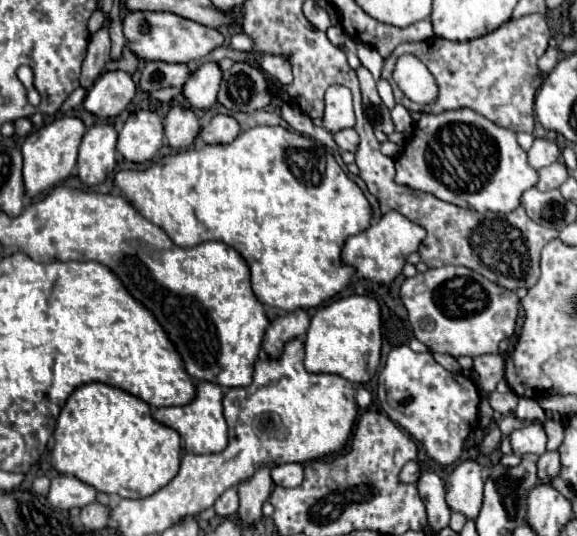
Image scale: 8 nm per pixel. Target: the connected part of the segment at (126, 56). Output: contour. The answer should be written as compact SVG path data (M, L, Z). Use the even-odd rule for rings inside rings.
M125 47L123 49L123 57L119 59L119 61L109 61L109 65L107 65L107 69L123 69L123 71L127 71L127 73L135 73L135 69L137 69L137 59L131 55L131 51Z

